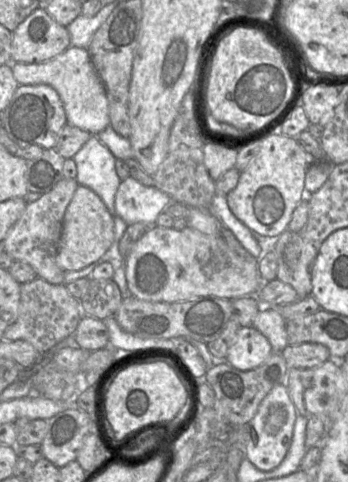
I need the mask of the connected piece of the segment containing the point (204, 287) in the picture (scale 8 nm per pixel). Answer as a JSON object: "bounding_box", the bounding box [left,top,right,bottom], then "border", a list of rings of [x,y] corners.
{"bounding_box":[124,226,263,303],"border":[[[153,226],[136,242],[124,261],[128,292],[136,299],[146,302],[175,303],[200,297],[234,300],[256,296],[263,284],[258,273],[257,263],[249,263],[239,256],[221,235],[207,235],[193,228],[176,230]]]}

